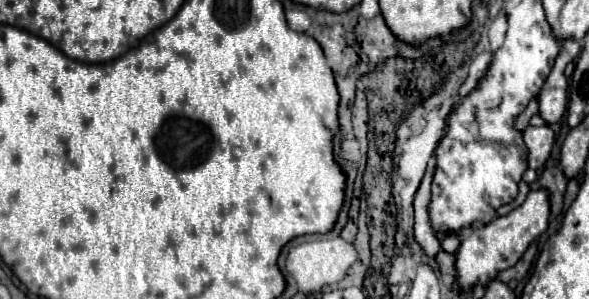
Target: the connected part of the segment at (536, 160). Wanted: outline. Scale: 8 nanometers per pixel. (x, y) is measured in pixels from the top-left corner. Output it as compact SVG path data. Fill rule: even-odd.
M528 125L523 131L523 137L529 149L528 167L536 171L543 169L553 149L553 139L555 139L553 129L545 125L545 132L541 132L539 127Z

